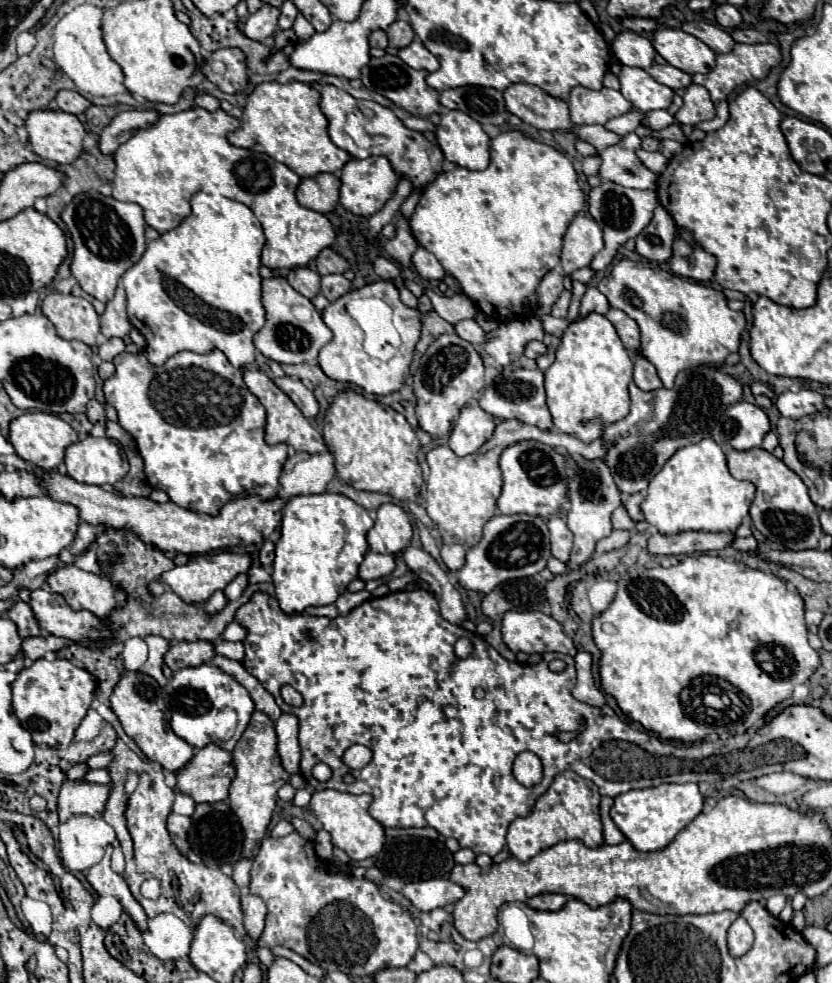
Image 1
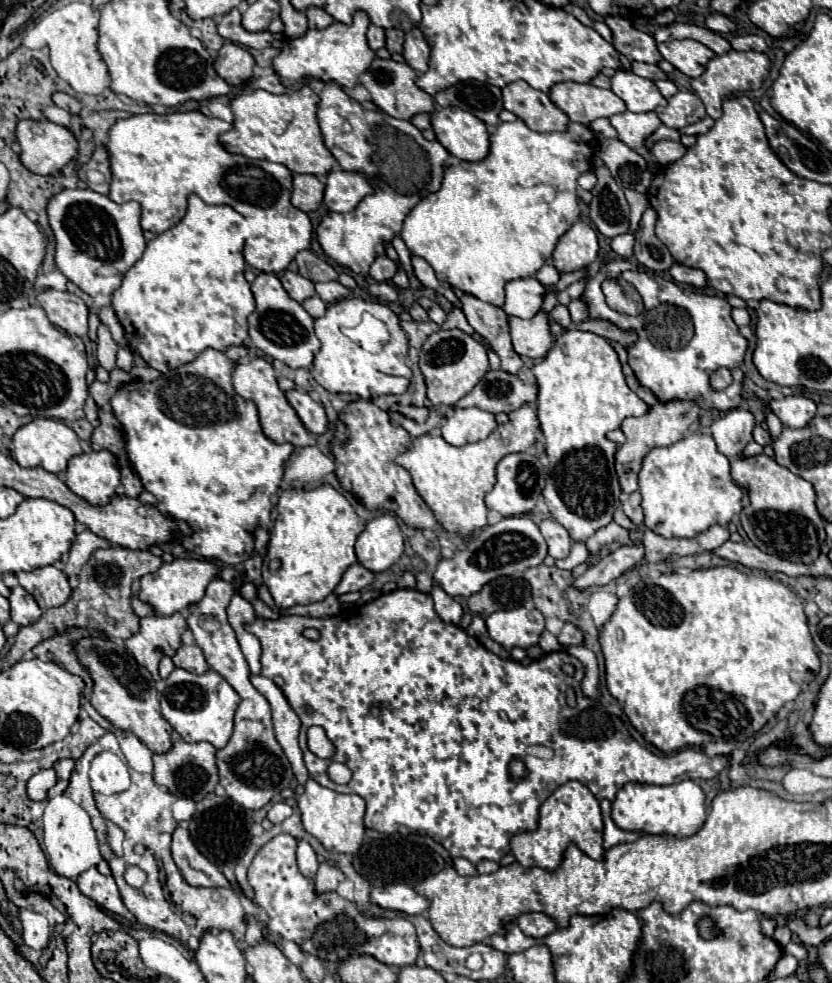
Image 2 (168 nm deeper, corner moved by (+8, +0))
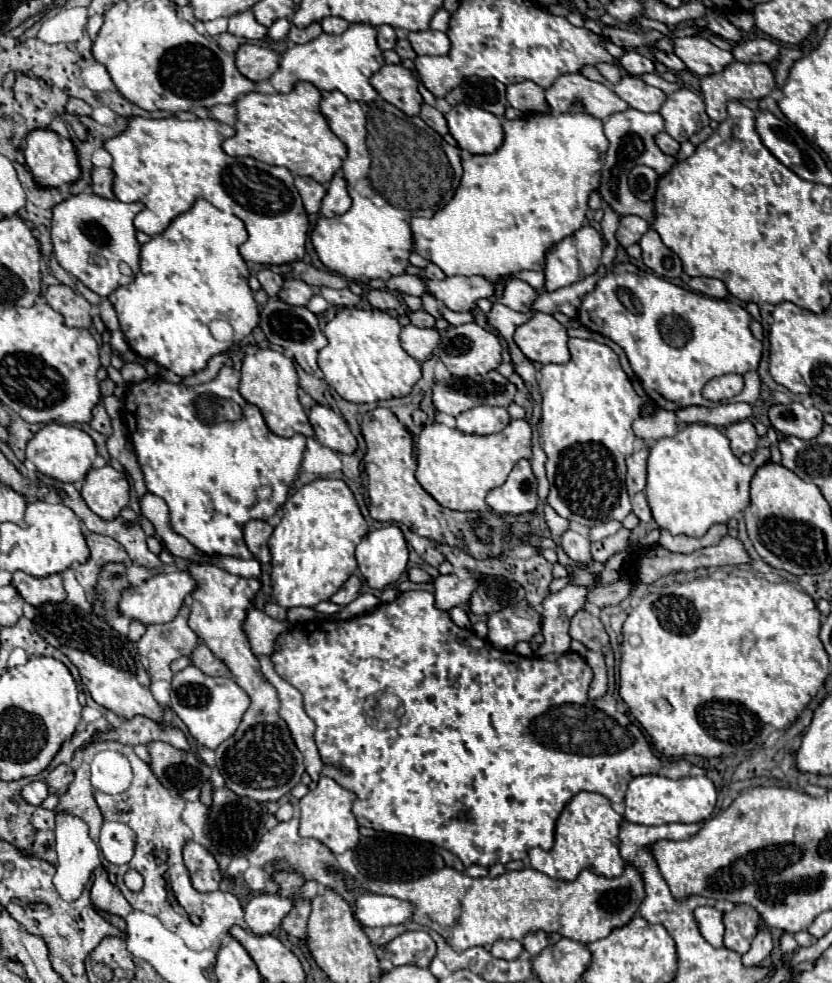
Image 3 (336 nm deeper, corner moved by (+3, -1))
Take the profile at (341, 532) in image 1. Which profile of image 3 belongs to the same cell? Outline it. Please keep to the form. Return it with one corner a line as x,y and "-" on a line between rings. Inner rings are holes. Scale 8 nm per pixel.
317,479
309,485
303,485
295,495
287,499
287,503
283,505
283,511
285,515
269,539
269,549
273,555
271,559
273,595
277,603
285,609
313,607
321,601
327,601
355,573
357,569
355,547
359,545
361,537
367,535
369,525
363,519
351,489
341,479

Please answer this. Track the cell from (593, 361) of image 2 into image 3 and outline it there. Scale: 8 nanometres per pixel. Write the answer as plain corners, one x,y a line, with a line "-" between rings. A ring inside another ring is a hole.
569,339
569,351
571,361
567,365
543,365
539,379
539,393
543,399
539,431
543,437
543,451
547,455
545,467
551,485
547,503
557,515
587,527
601,525
609,519
623,521
631,513
631,501
625,487
625,459
635,449
635,433
631,423
641,417
641,409
647,399
633,391
633,385
611,347
589,339

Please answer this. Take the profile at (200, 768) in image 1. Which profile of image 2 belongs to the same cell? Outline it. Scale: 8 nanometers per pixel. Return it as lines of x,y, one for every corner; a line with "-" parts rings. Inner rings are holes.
178,740
172,744
172,748
166,754
154,756
154,782
164,786
170,794
174,794
178,798
190,798
190,800
198,802
204,796
212,794
214,786
218,784
216,752
218,750
208,742
188,744
184,740

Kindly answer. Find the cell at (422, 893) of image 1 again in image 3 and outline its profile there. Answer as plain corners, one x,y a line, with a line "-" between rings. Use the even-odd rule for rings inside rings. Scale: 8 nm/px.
363,893
357,897
353,915
361,927
387,927
399,925
411,919
413,907
407,901
395,897
377,897
373,893

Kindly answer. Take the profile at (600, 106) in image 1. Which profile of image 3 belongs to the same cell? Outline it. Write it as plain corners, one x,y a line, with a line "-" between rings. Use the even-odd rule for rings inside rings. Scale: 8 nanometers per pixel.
581,73
561,75
559,79
555,79
551,87
545,89
545,101
553,115
569,111
569,105
577,99
581,99
587,113
591,113
597,119
605,119
611,113
627,109
627,103
619,99
609,87
591,81

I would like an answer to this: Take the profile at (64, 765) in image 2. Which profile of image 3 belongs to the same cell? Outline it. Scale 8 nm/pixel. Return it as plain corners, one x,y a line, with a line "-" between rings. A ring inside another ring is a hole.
59,765
59,767
55,767
55,769
47,775
47,779
45,779
47,787
51,787
57,795
63,795
63,793
67,791
67,787
69,787
71,781
73,781
73,769
71,769
69,765

